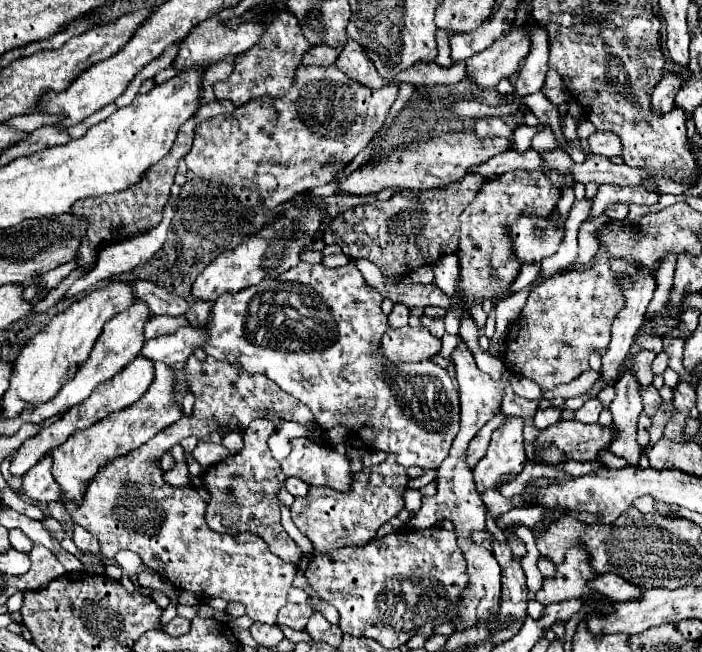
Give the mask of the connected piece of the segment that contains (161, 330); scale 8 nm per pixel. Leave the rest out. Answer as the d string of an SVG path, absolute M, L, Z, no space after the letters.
M167 314L151 316L151 320L145 322L145 340L157 338L163 334L171 334L183 324L187 324L187 320L183 316L167 316Z

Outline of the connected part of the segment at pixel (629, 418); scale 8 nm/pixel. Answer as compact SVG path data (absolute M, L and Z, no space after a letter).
M625 372L623 380L615 384L615 400L609 410L613 414L613 440L607 450L635 466L641 456L641 446L637 444L637 418L643 404L639 398L639 382L631 372Z

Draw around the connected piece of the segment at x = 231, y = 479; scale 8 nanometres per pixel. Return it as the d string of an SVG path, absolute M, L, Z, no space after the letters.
M255 418L245 430L243 430L243 450L235 456L225 458L223 462L217 462L209 466L201 480L203 486L209 490L211 500L207 504L205 520L211 530L217 532L253 532L261 536L273 554L277 554L283 560L291 560L293 564L299 562L303 552L299 546L289 538L289 534L281 526L279 518L279 502L277 492L283 488L283 482L287 476L283 476L281 466L277 460L273 460L269 450L269 438L275 432L275 428L265 418Z

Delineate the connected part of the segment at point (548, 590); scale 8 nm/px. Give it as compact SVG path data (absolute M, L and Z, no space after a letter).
M571 548L567 552L565 562L557 566L557 574L553 580L543 580L543 588L537 592L537 602L551 604L551 602L563 602L571 598L583 596L585 600L597 598L595 590L587 586L587 582L595 576L595 570L587 564L587 552L583 548Z

